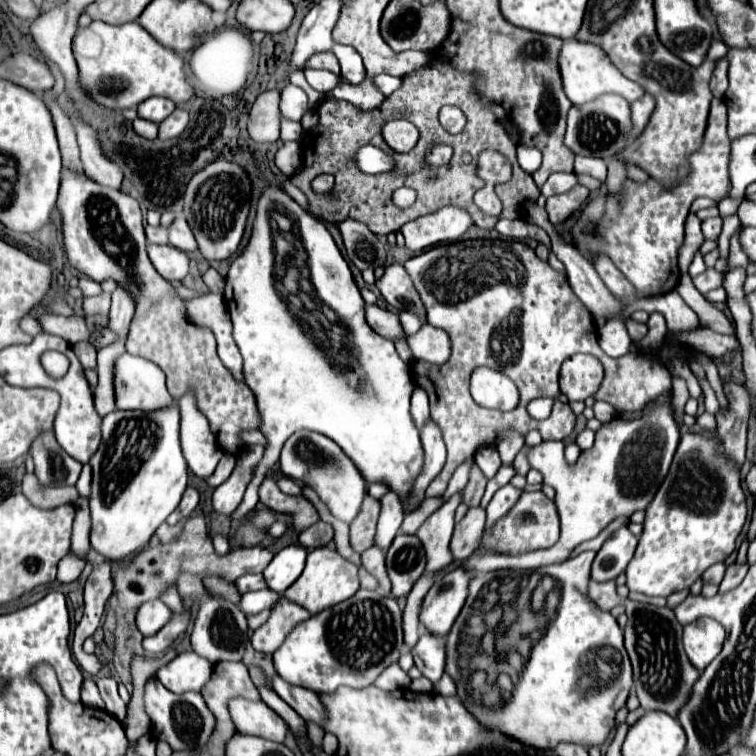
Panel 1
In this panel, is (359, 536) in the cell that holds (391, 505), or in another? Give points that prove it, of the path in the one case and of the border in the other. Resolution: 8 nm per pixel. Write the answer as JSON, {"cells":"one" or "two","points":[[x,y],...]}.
{"cells":"two","points":[[375,547],[377,524],[381,511],[380,500]]}

